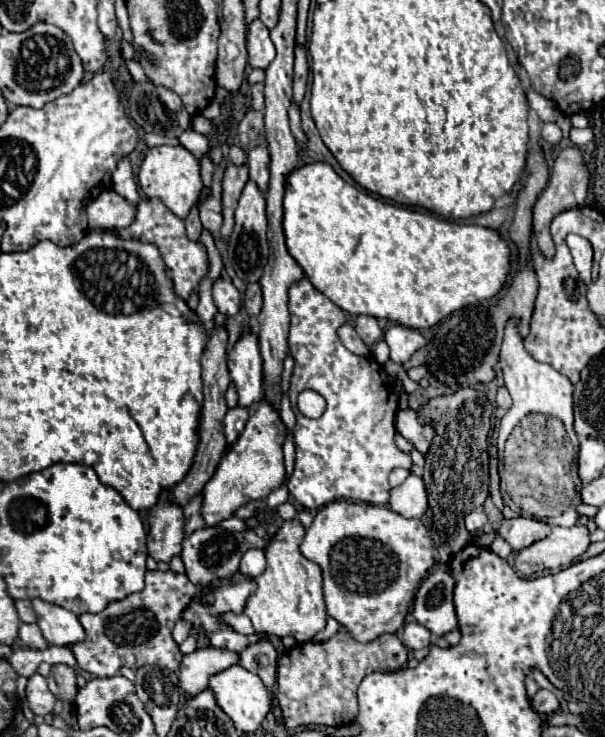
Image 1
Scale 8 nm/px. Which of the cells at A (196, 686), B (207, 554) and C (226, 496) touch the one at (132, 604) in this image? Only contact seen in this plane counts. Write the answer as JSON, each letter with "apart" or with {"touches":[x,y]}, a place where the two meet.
{"A":{"touches":[181,663]},"B":{"touches":[191,581]},"C":"apart"}

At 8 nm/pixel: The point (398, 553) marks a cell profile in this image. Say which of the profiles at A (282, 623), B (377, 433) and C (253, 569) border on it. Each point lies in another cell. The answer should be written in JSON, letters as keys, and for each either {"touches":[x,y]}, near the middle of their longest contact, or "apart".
{"A":{"touches":[319,569]},"B":{"touches":[351,500]},"C":"apart"}

